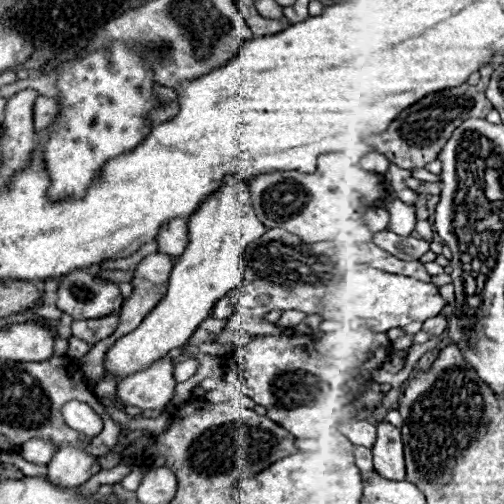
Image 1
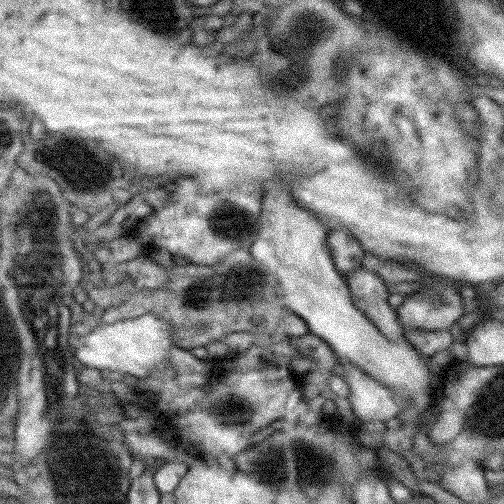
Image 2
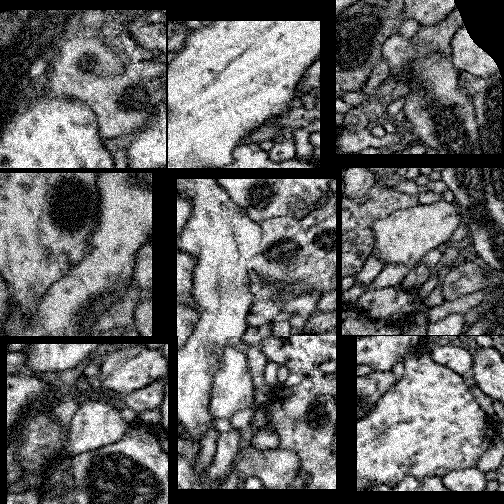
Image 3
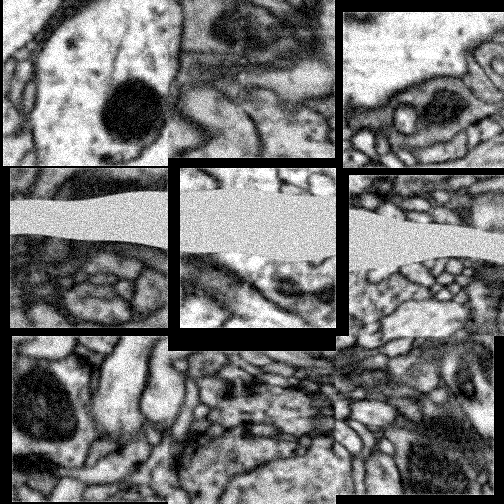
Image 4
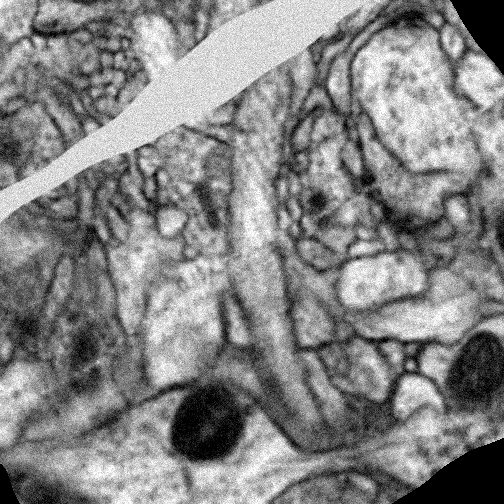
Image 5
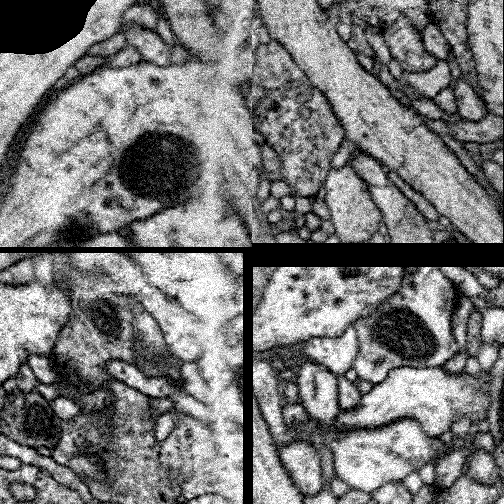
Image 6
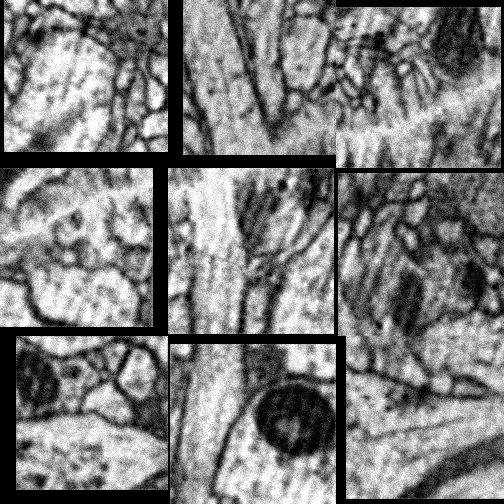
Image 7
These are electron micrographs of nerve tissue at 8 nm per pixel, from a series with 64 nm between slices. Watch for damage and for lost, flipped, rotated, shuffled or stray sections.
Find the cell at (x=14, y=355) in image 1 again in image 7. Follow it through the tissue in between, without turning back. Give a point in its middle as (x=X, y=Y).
(x=106, y=399)

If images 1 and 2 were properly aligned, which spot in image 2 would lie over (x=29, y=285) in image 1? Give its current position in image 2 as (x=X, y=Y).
(x=490, y=291)

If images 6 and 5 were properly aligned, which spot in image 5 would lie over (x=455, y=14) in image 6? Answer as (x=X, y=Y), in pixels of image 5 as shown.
(x=384, y=165)

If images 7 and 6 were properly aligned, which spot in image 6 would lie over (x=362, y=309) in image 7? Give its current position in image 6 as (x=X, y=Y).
(x=148, y=299)

